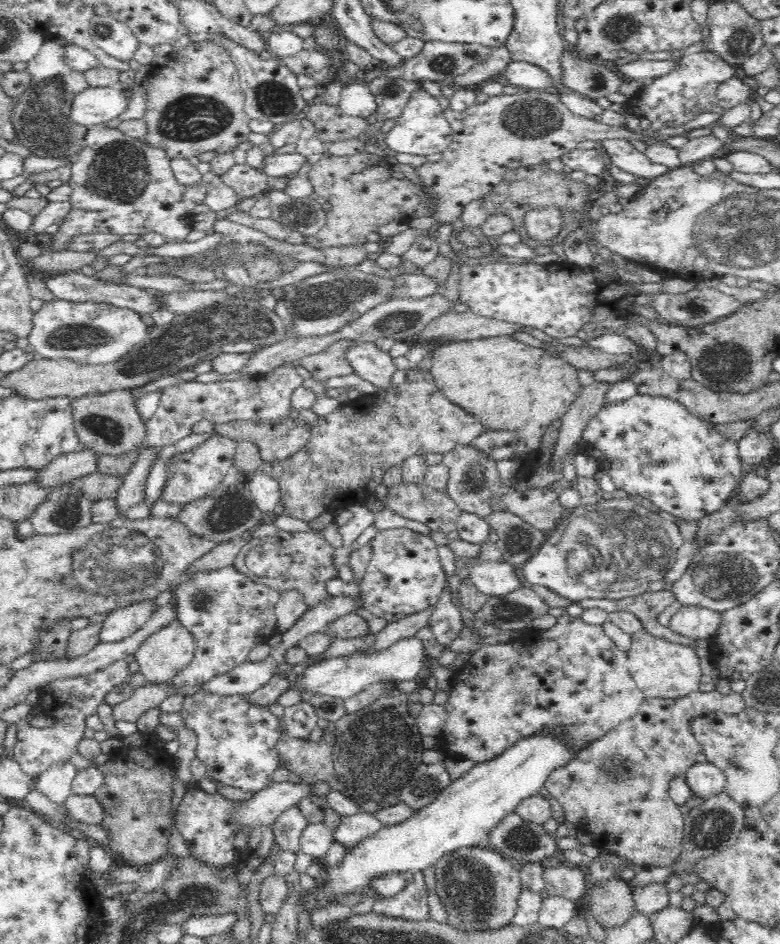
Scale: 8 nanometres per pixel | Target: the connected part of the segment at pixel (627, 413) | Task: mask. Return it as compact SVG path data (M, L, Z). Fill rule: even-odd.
M636 393L630 398L605 404L596 414L593 414L588 419L584 430L581 432L581 439L580 442L577 442L576 449L579 452L596 458L596 461L600 462L600 471L608 473L608 476L613 480L617 489L625 490L630 496L640 495L650 499L656 506L660 507L661 510L676 517L683 518L684 520L699 521L706 516L710 516L710 514L716 512L716 510L722 509L730 496L732 496L734 488L739 486L744 476L741 470L742 462L737 443L730 440L727 436L722 436L722 433L717 431L712 423L709 423L698 415L692 414L680 401L672 400L670 397L655 397L649 394L641 395Z

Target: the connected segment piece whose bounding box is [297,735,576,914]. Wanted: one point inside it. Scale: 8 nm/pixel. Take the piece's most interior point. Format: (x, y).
(467, 810)

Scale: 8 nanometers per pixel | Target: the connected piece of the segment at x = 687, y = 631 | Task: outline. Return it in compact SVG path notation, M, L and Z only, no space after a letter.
M682 605L669 620L668 628L674 632L694 638L709 640L720 626L720 613L696 605Z

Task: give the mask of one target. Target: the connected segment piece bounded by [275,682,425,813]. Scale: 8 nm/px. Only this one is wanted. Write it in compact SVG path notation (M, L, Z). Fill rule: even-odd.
M392 682L386 685L384 694L370 706L358 712L345 715L340 721L329 722L324 736L318 742L295 738L283 732L276 742L277 767L298 774L304 782L314 784L318 780L326 781L331 790L342 792L363 807L365 813L373 813L382 808L398 804L396 795L403 784L408 782L414 770L418 770L422 762L423 736L417 726L417 719L409 714L407 694L401 693Z

